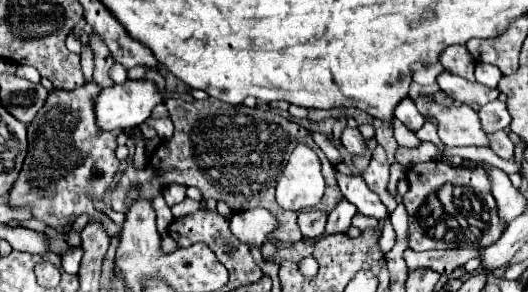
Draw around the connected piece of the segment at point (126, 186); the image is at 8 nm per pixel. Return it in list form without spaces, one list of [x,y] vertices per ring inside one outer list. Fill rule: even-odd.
[[[177,98],[165,100],[165,106],[169,110],[169,116],[175,124],[173,138],[163,140],[147,160],[147,166],[143,170],[135,170],[133,166],[127,166],[121,174],[117,188],[111,194],[111,206],[115,212],[127,214],[129,204],[125,202],[131,188],[139,190],[137,200],[153,200],[163,188],[172,182],[195,186],[201,190],[203,200],[223,200],[233,212],[249,210],[249,208],[267,208],[279,222],[279,226],[271,232],[269,242],[299,242],[301,232],[297,228],[297,214],[287,212],[275,202],[275,184],[281,176],[281,170],[285,168],[285,162],[289,154],[295,150],[297,144],[307,144],[319,154],[319,160],[323,162],[323,178],[325,178],[325,194],[321,202],[315,206],[317,210],[329,214],[339,202],[341,192],[337,190],[333,182],[333,166],[325,158],[323,150],[315,146],[315,142],[309,138],[309,132],[301,128],[299,124],[285,120],[283,116],[263,110],[263,108],[249,108],[245,104],[231,106],[221,100],[201,100],[201,102],[185,102]]]

